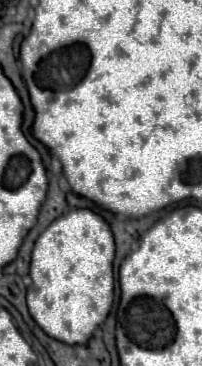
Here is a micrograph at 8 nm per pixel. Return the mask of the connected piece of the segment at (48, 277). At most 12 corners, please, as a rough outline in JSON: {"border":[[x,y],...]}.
{"border":[[60,215],[30,263],[30,315],[84,345],[114,301],[114,235]]}

